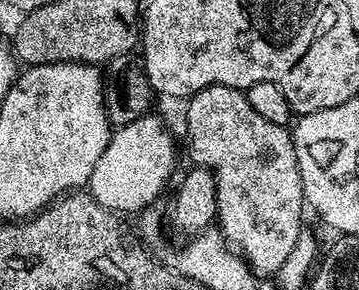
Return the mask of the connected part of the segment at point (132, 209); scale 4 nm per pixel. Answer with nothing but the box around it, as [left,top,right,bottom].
[90,115,174,215]

